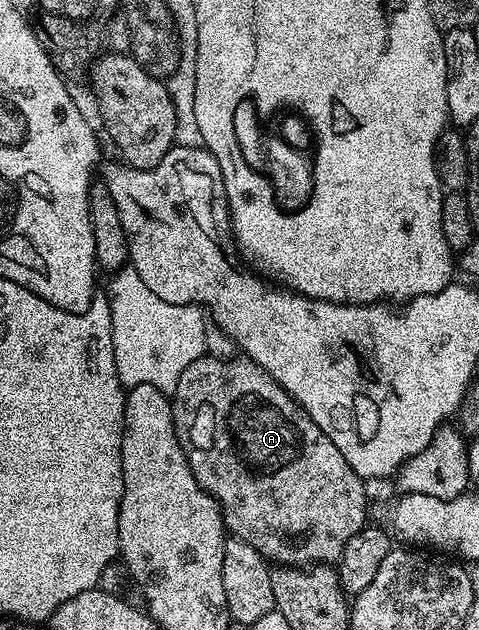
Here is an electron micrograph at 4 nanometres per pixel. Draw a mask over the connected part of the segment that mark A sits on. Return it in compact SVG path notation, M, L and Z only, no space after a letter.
M201 356L197 362L186 368L186 372L182 372L176 389L170 395L170 401L174 416L174 428L180 441L180 447L184 449L184 455L198 480L198 484L220 506L225 531L231 537L241 538L246 544L250 544L250 548L257 550L272 564L307 568L313 564L335 563L346 548L350 536L363 530L369 521L368 498L364 495L365 479L356 475L354 468L350 468L346 456L342 456L342 452L338 452L338 448L324 435L322 428L318 428L318 424L314 424L314 420L310 420L306 411L260 365L251 362L246 357L241 357L240 362L219 362L216 358L208 357Z

